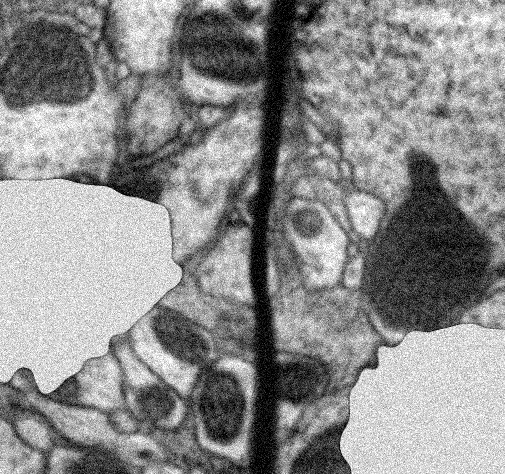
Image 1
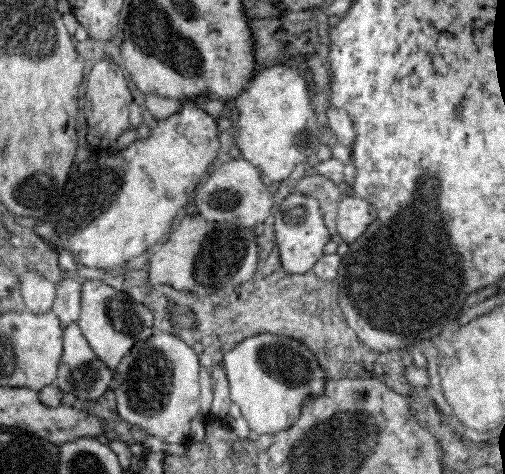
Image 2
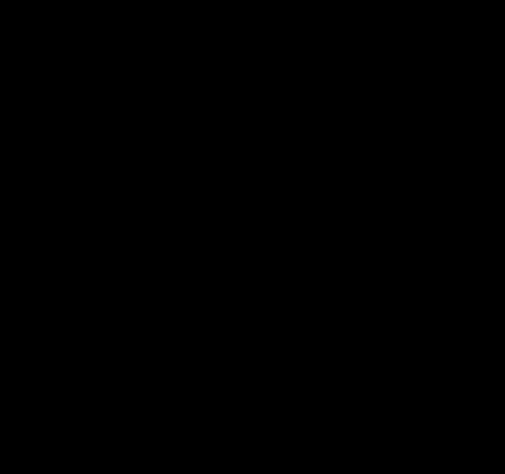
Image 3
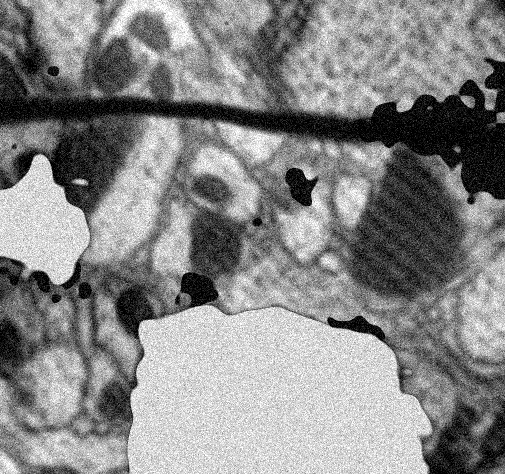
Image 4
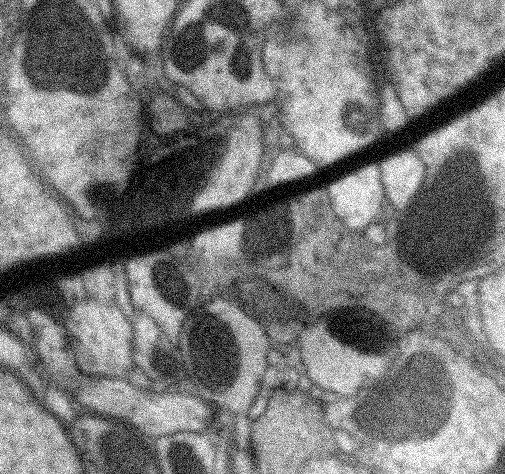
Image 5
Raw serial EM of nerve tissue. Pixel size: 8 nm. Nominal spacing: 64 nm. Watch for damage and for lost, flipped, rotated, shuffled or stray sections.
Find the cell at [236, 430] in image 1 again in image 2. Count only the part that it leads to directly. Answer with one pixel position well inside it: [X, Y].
[158, 385]

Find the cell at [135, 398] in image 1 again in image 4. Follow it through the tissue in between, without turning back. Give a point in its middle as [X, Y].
[108, 397]

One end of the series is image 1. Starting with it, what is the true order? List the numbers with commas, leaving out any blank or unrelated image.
1, 2, 4, 5

